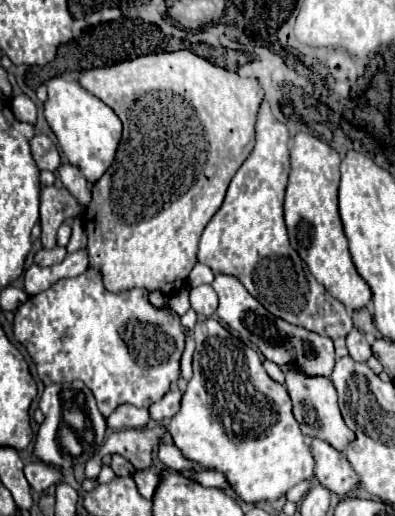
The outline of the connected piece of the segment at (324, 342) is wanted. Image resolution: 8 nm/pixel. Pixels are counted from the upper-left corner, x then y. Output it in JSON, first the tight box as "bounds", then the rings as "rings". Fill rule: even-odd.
{"bounds":[212,275,334,377],"rings":[[[216,275],[212,287],[214,287],[214,291],[216,291],[218,299],[220,299],[216,315],[230,329],[238,331],[242,339],[248,339],[250,343],[254,343],[268,361],[282,367],[282,371],[288,371],[294,365],[300,373],[308,373],[308,377],[330,377],[330,373],[334,369],[334,345],[332,345],[330,337],[322,337],[318,333],[312,333],[312,331],[308,331],[304,327],[292,325],[292,323],[268,313],[246,291],[246,287],[236,277]],[[258,311],[260,311],[260,317],[258,317]]]}

